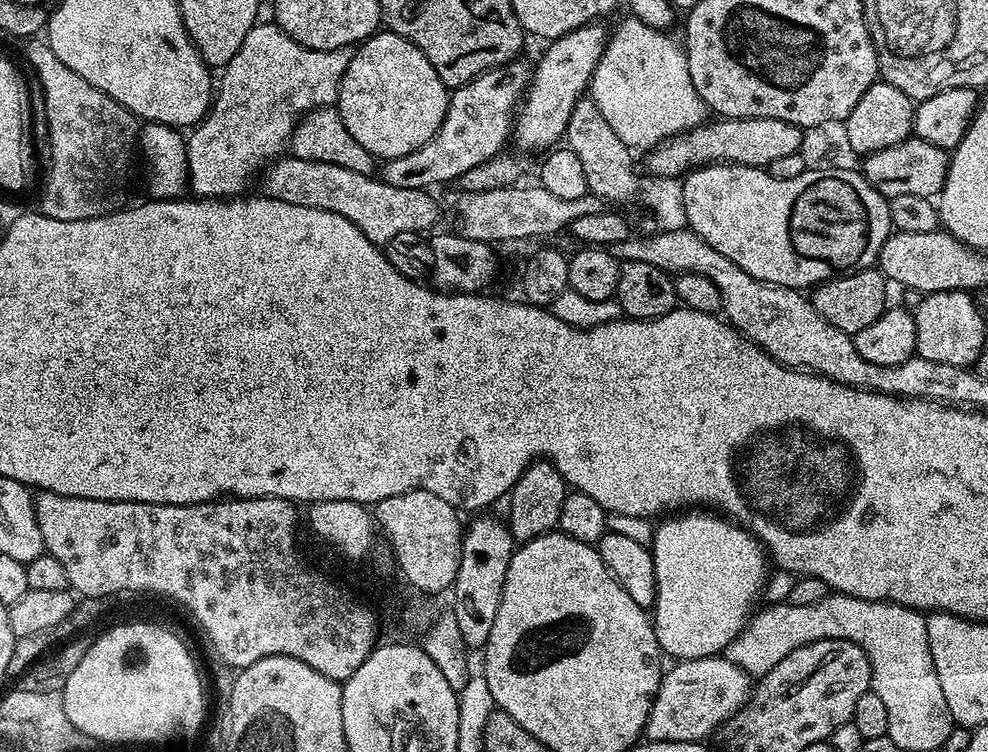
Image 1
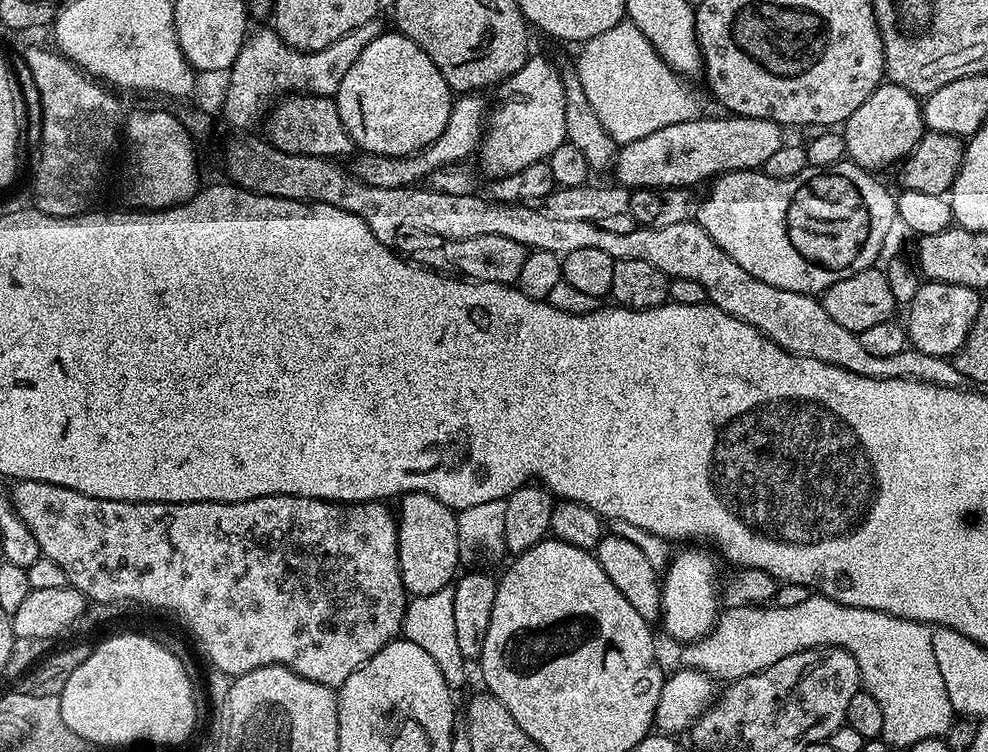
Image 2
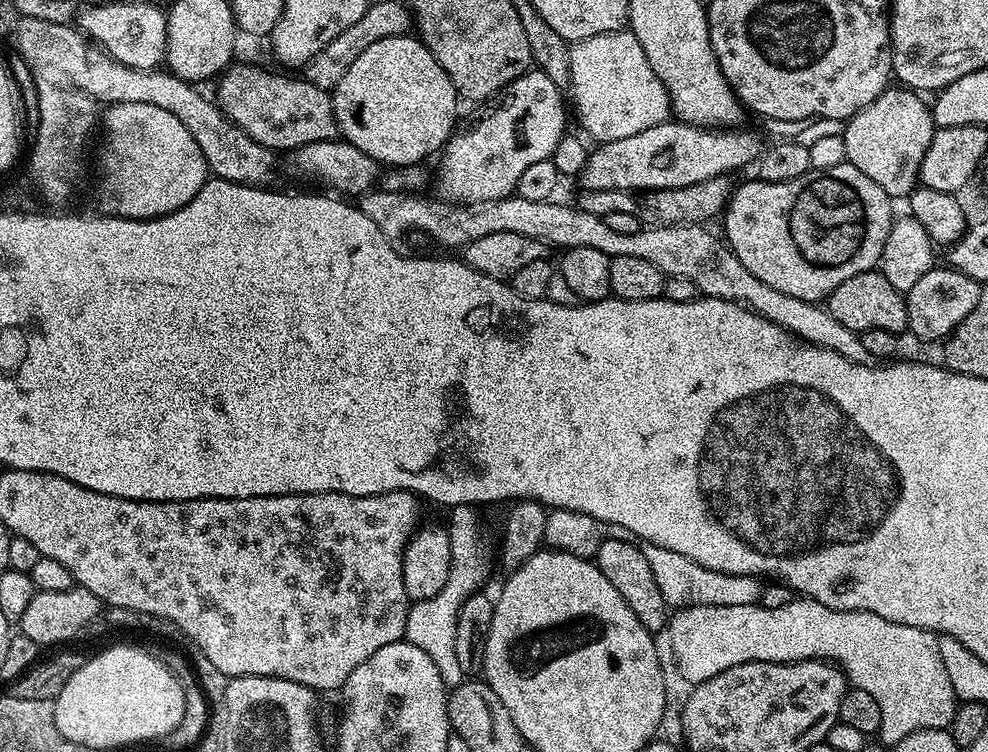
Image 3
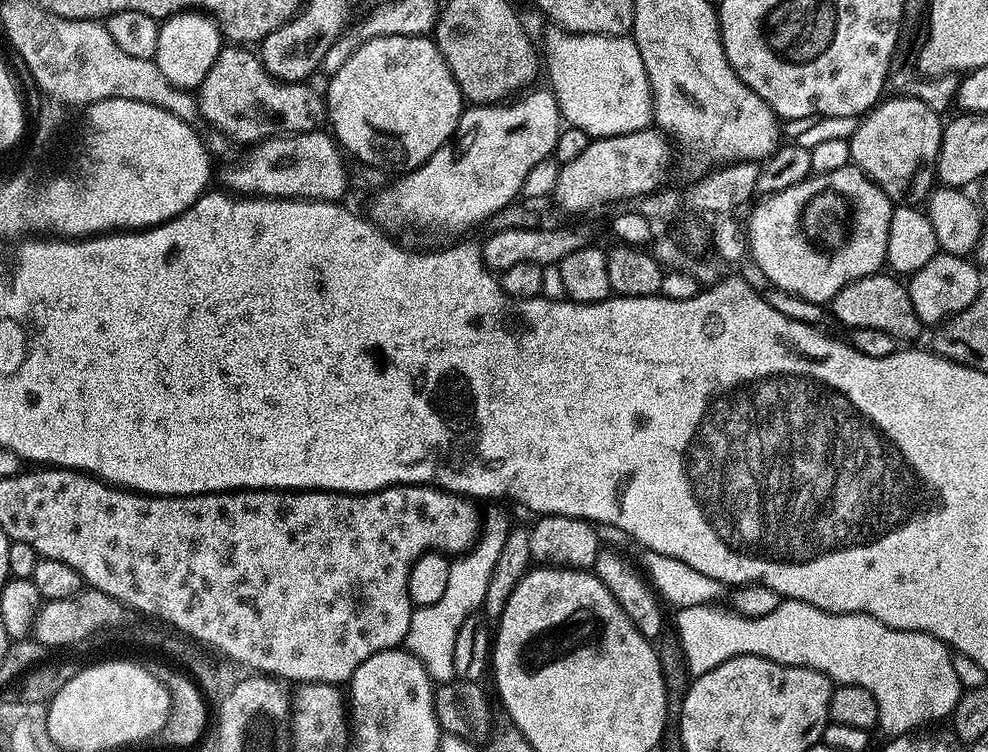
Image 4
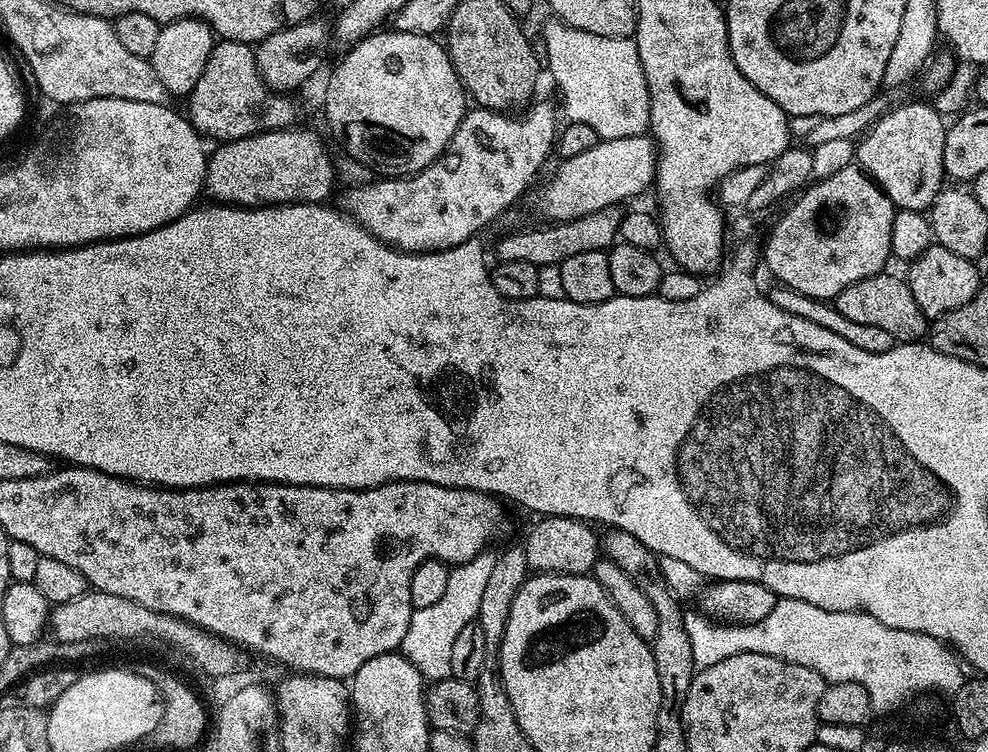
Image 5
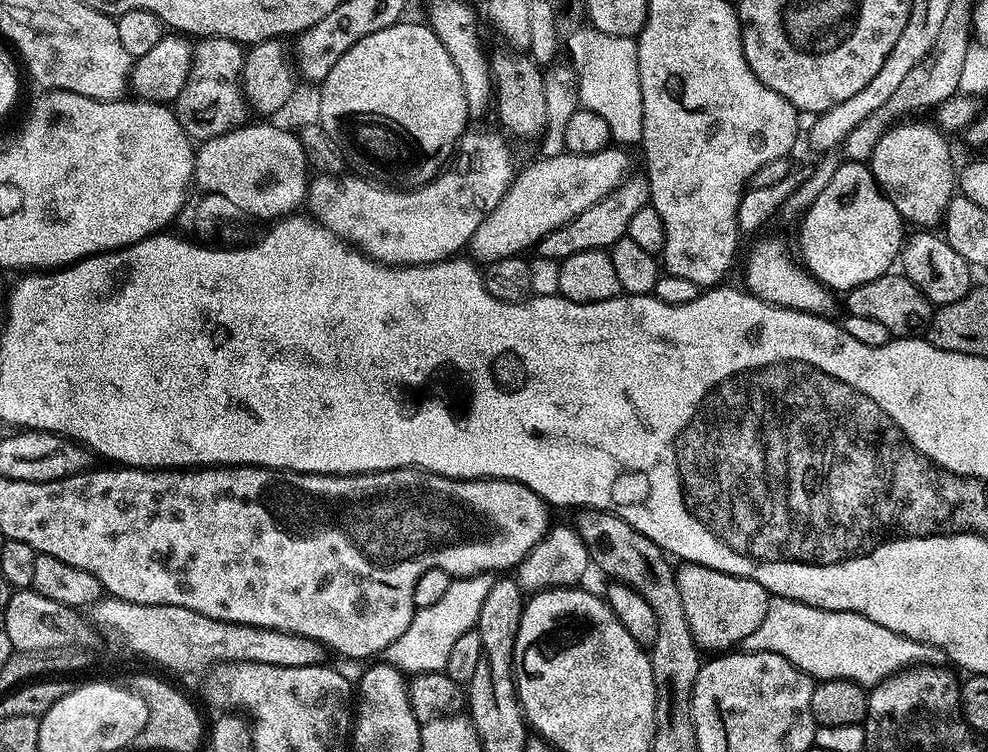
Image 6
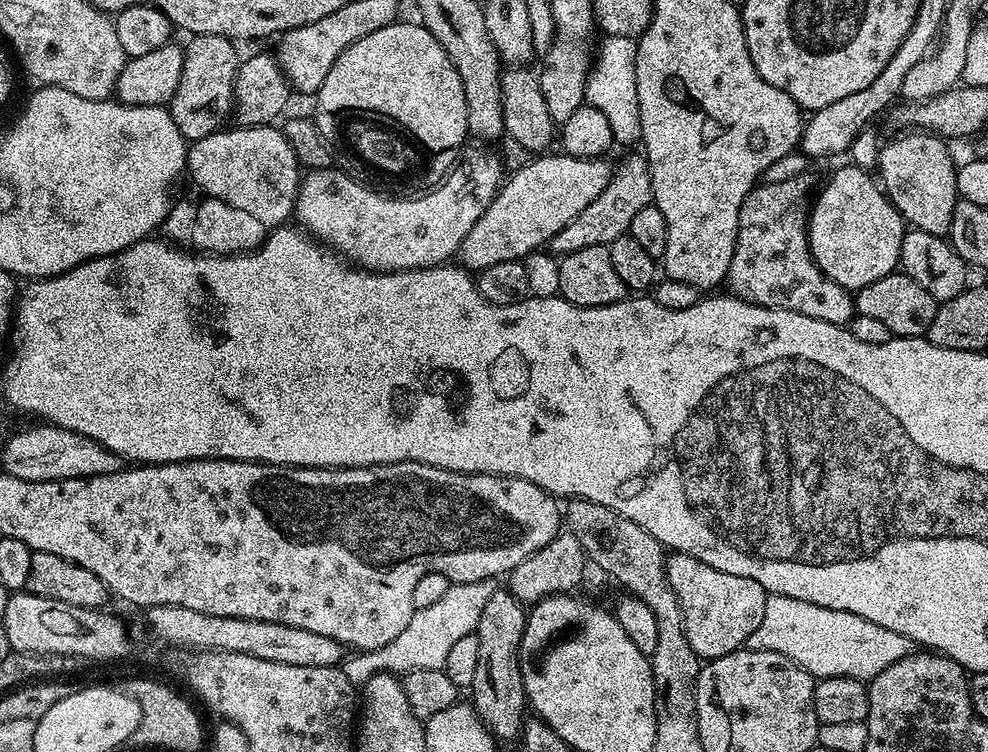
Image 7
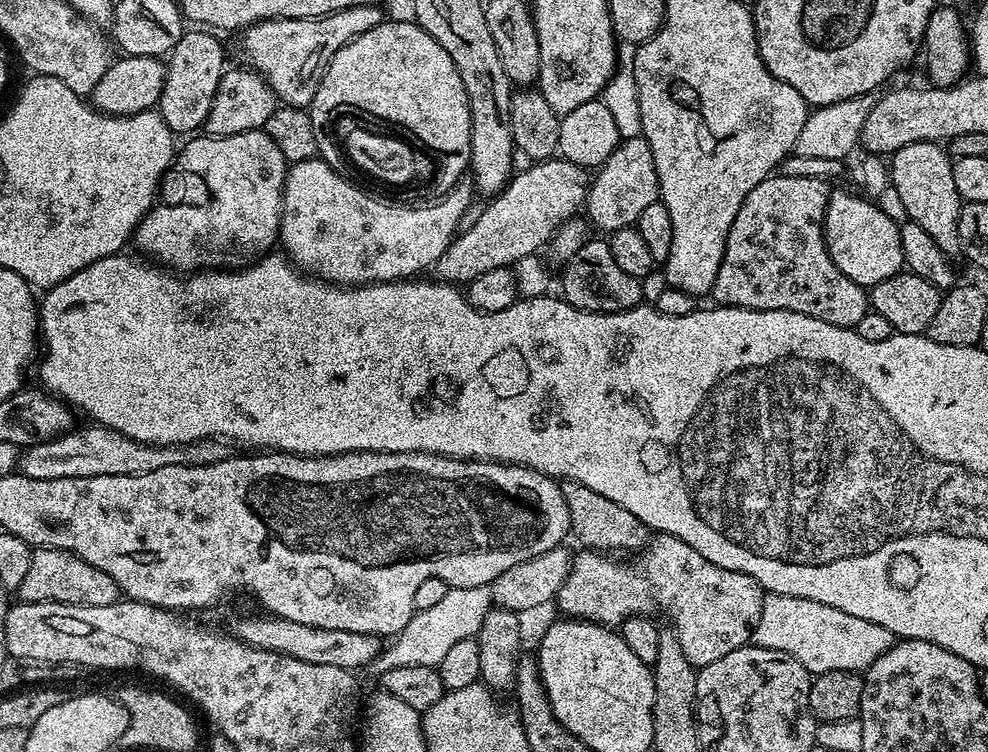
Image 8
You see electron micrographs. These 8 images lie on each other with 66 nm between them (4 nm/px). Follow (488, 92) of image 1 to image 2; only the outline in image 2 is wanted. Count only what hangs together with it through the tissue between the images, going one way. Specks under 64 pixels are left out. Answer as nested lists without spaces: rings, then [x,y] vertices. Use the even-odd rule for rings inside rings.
[[[480,94],[461,95],[453,103],[446,130],[442,130],[442,134],[438,134],[438,138],[434,138],[434,142],[430,142],[430,146],[426,146],[422,152],[415,152],[412,156],[387,156],[364,152],[356,168],[354,167],[355,175],[359,176],[360,181],[368,186],[393,184],[395,187],[411,188],[424,181],[431,171],[467,161],[468,155],[471,152],[473,155],[479,149],[486,131],[486,108],[484,112],[482,97],[483,95]]]

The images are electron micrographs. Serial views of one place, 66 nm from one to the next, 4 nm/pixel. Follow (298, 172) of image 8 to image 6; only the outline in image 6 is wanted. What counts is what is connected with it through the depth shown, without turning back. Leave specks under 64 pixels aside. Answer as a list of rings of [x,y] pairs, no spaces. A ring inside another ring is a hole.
[[[475,126],[465,128],[460,136],[458,151],[447,167],[436,175],[436,179],[428,181],[427,184],[409,187],[407,190],[381,186],[360,174],[317,175],[308,188],[307,207],[312,207],[311,215],[330,231],[339,233],[380,264],[433,264],[455,257],[459,248],[469,247],[474,230],[478,230],[490,210],[494,210],[494,206],[502,202],[518,173],[518,165],[516,166],[516,160],[512,157],[512,148],[508,145],[509,137],[503,131],[500,132]]]

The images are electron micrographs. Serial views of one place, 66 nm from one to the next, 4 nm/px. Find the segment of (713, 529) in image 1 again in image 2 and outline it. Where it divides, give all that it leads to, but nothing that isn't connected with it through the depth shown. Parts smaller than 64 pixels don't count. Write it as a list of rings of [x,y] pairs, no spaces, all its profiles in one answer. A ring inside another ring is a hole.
[[[688,546],[685,552],[678,551],[671,557],[668,567],[662,576],[662,587],[664,589],[664,611],[662,613],[662,625],[679,642],[691,642],[700,640],[707,632],[712,631],[716,625],[716,617],[722,608],[722,600],[716,597],[716,560],[717,557],[711,551],[703,552],[703,547]]]

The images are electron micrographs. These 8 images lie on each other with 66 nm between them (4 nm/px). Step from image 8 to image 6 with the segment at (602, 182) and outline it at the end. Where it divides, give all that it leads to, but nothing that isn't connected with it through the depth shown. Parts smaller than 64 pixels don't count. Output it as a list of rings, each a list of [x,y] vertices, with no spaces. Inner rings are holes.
[[[631,175],[623,184],[614,189],[606,198],[594,202],[590,210],[578,214],[569,224],[558,230],[550,230],[534,247],[535,255],[551,260],[562,261],[570,258],[570,254],[582,254],[582,250],[611,249],[622,237],[628,234],[630,218],[638,214],[638,210],[649,207],[648,181],[643,175]]]

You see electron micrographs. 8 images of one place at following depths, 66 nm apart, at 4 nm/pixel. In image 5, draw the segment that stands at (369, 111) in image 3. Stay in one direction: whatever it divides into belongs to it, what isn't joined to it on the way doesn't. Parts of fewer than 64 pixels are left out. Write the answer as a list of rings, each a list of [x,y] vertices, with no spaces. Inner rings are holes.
[[[377,30],[363,39],[357,40],[355,44],[347,49],[348,52],[340,60],[340,65],[332,72],[332,77],[328,80],[328,89],[324,92],[324,116],[328,119],[328,124],[332,127],[332,132],[336,135],[336,140],[341,144],[343,151],[347,155],[353,156],[358,162],[368,165],[373,173],[384,178],[407,178],[415,176],[426,166],[430,166],[439,158],[442,153],[447,152],[449,144],[452,143],[454,134],[458,126],[462,123],[466,115],[464,100],[466,93],[464,84],[460,80],[460,75],[454,70],[452,60],[449,58],[443,43],[439,44],[439,39],[423,36],[422,34],[406,34],[395,30]]]

